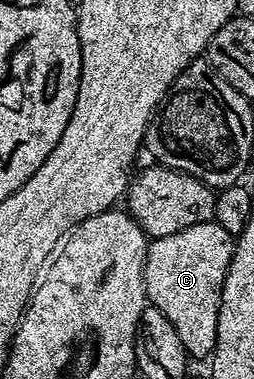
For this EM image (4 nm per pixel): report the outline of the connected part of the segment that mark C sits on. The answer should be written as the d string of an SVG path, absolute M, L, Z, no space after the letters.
M214 221L189 225L181 233L169 233L169 237L151 239L147 244L143 270L147 303L169 317L169 325L177 329L177 337L192 360L206 360L215 354L221 289L234 252L235 239Z

